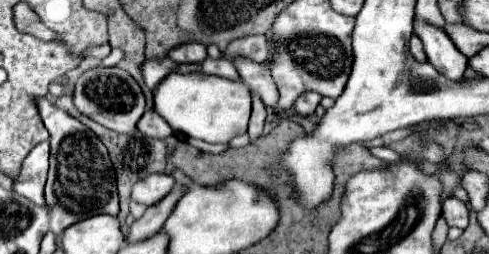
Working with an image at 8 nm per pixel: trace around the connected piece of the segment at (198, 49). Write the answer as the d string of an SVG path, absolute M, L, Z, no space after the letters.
M188 42L188 44L180 44L180 46L174 46L168 56L172 60L176 60L178 64L182 62L204 62L206 58L206 46L200 44L200 42Z

